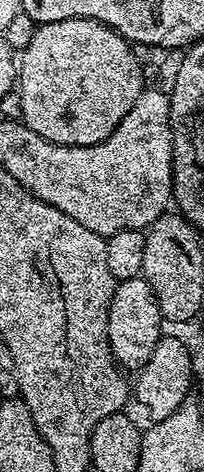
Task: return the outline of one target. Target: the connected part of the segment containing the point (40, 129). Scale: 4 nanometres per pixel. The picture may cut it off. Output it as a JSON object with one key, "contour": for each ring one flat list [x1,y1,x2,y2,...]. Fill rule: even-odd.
{"contour":[[74,18,73,20,42,23,36,29,33,40,29,40,29,44,21,52,21,57,17,62,17,95,19,94,19,106,23,109,23,115,21,115,23,125,33,132,37,132,37,136,62,146,88,146,105,140,113,132,113,128,117,128,117,124,121,124,125,112,129,112,129,108,133,108,137,96,141,96,145,89,143,74,139,71,139,62,135,59,135,54,131,50,134,50,132,43,122,38,116,30,110,30,108,26,92,18]]}

